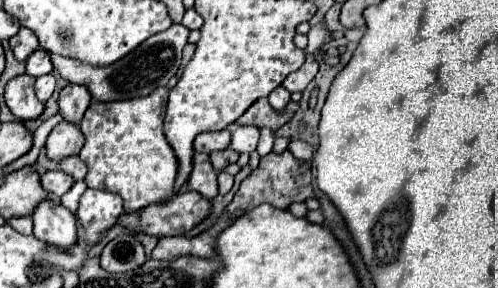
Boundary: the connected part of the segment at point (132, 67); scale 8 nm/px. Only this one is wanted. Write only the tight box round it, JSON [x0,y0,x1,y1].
[48,23,190,101]

